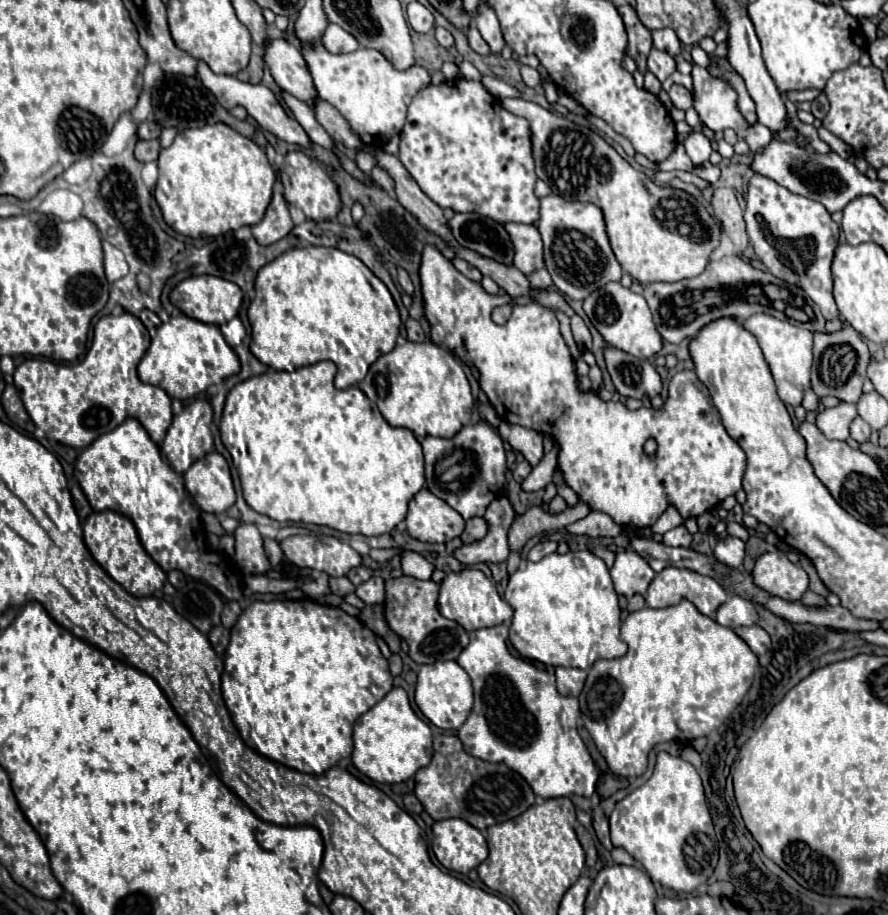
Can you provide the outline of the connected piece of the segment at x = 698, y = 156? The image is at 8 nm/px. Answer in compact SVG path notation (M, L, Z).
M690 133L688 139L684 141L684 147L694 165L704 165L704 161L708 161L712 153L712 145L708 137L704 137L702 133Z

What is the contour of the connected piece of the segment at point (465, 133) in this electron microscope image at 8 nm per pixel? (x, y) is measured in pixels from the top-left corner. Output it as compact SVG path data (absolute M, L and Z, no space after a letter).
M452 79L420 89L408 107L398 157L422 191L442 209L450 207L460 213L474 211L498 223L534 225L540 219L540 199L534 195L536 171L532 159L530 125L524 117L506 111L500 101L492 97L478 81Z

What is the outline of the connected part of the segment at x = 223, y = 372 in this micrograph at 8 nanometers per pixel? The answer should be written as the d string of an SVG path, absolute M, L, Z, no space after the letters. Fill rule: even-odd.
M186 315L172 317L156 329L150 349L138 363L138 375L142 383L164 389L172 399L186 401L210 385L220 385L226 377L240 371L240 361L232 347L226 343L220 327L208 325Z

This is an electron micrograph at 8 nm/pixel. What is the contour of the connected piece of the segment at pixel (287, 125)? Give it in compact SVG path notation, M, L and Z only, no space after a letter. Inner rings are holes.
M198 61L198 77L200 77L200 81L216 95L216 99L222 103L222 107L232 109L232 107L236 107L236 105L242 105L242 107L246 107L248 115L252 115L262 129L270 131L270 133L276 135L278 139L282 139L282 141L286 141L286 143L294 143L294 145L306 147L306 149L312 147L312 141L310 141L310 137L306 135L306 131L300 127L300 123L298 123L296 119L292 119L292 117L286 115L284 107L280 105L280 101L276 99L276 95L274 95L268 87L238 81L234 75L216 75L204 61Z

